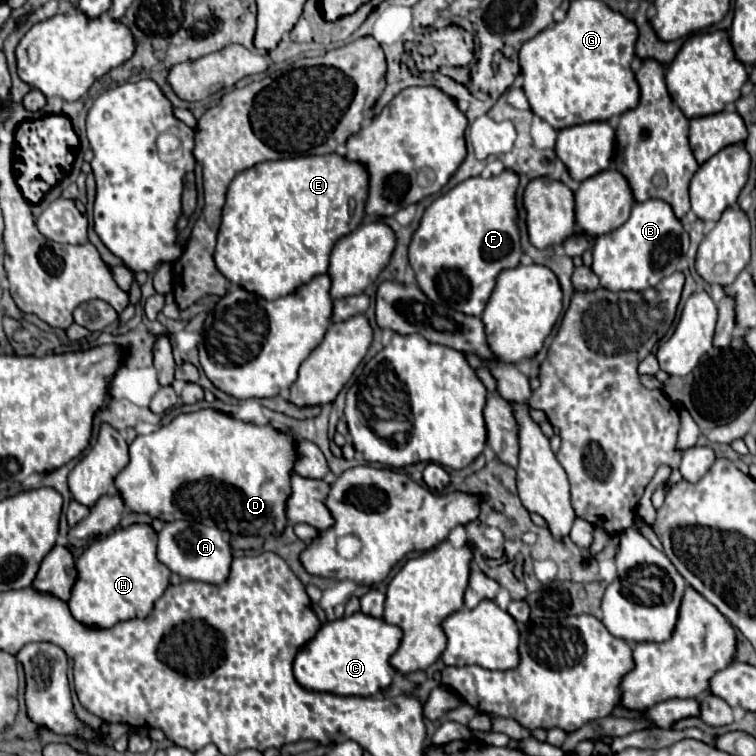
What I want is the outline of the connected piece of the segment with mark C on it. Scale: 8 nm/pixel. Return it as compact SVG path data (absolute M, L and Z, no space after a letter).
M362 611L342 617L336 621L324 623L318 633L300 647L294 659L294 677L306 691L318 693L336 693L336 695L354 695L354 697L372 697L384 691L396 671L390 667L390 657L402 641L402 629L364 615Z

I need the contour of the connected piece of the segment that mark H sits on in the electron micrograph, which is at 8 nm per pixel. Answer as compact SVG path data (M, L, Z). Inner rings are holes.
M130 525L112 531L86 547L76 559L78 575L68 601L72 617L86 627L98 629L114 627L118 621L146 617L156 599L160 599L170 585L170 569L156 559L156 541L158 535L150 525Z

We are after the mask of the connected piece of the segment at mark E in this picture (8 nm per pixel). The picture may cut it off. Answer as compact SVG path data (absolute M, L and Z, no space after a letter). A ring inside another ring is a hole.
M336 153L258 163L238 173L228 187L214 251L216 269L230 283L242 285L242 289L250 289L250 293L258 297L266 297L268 301L284 297L296 287L308 283L312 277L326 273L330 249L334 243L346 233L352 233L362 223L366 197L366 167Z

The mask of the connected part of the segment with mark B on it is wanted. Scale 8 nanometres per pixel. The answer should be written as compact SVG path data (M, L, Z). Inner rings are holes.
M660 199L636 203L624 225L616 231L596 237L592 247L592 271L600 279L600 287L610 291L644 291L654 287L660 279L676 271L676 263L688 251L688 233L672 207Z

